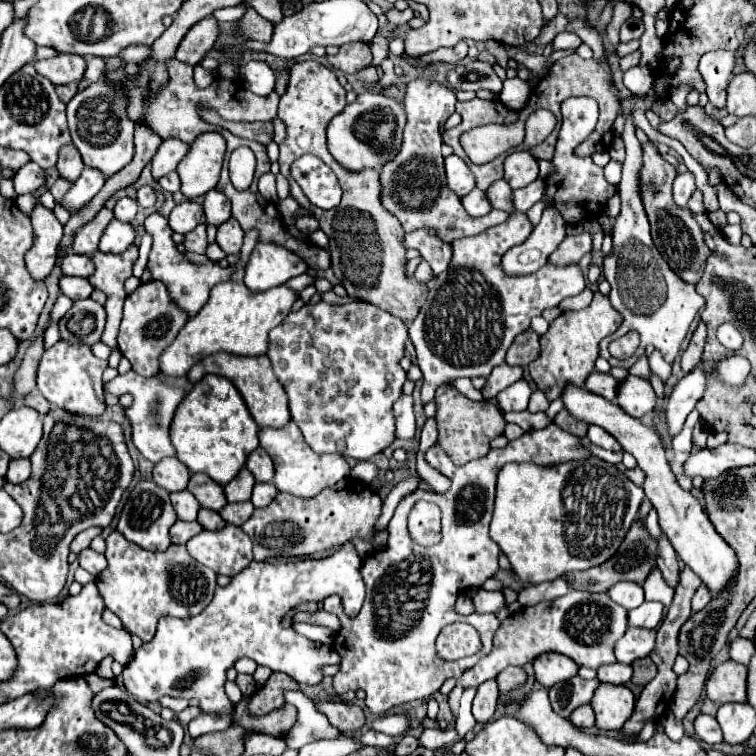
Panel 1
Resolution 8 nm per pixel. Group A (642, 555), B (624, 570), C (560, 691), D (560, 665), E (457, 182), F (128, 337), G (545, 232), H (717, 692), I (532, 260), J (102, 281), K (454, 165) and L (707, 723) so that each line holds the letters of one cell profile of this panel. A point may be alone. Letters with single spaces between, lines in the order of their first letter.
A B
C
D
E K
F
G I
H
J
L

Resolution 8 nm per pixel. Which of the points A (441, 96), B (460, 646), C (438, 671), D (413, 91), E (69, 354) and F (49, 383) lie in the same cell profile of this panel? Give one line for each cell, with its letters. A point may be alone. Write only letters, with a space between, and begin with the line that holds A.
A D
B
C
E F

